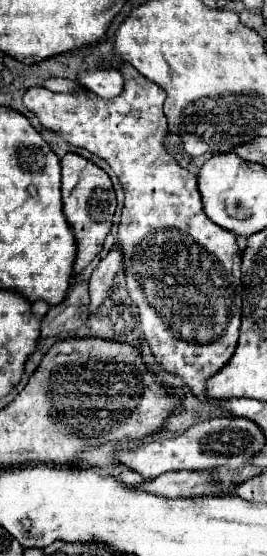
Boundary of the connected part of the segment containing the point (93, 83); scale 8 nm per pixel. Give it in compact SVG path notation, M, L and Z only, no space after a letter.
M88 69L88 71L80 71L76 81L94 91L96 95L100 95L102 99L112 99L116 95L120 95L122 91L122 75L116 69Z

